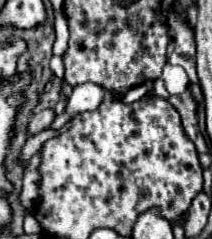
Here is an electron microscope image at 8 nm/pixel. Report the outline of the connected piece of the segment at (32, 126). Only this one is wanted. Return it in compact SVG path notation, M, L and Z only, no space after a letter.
M53 108L35 112L33 118L31 118L31 122L29 122L29 132L31 132L31 134L39 134L41 130L49 128L53 120L55 120L55 110L53 110Z

